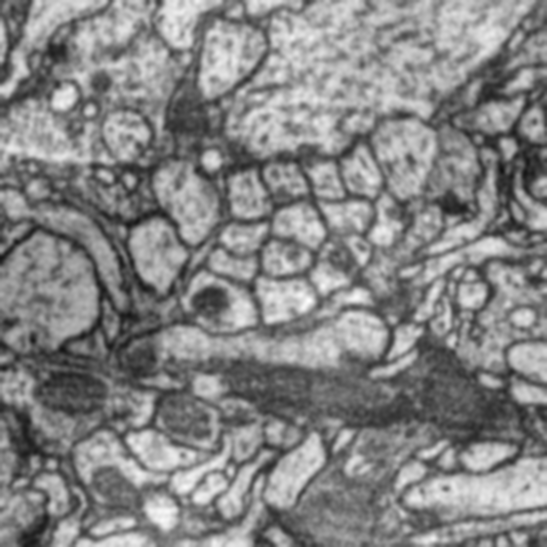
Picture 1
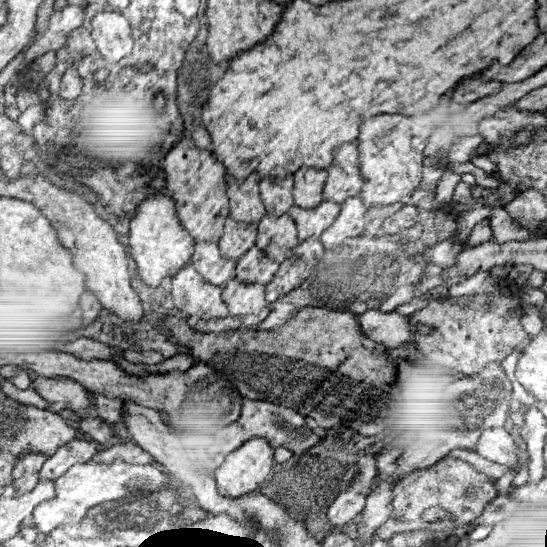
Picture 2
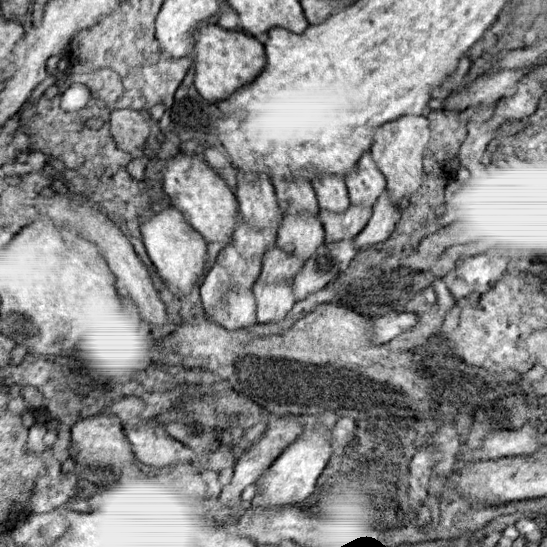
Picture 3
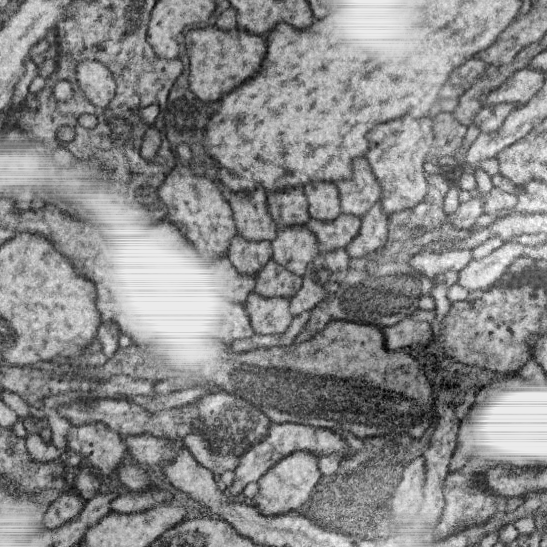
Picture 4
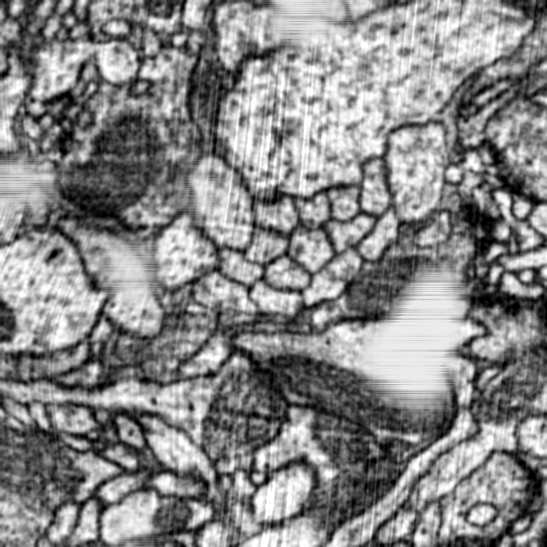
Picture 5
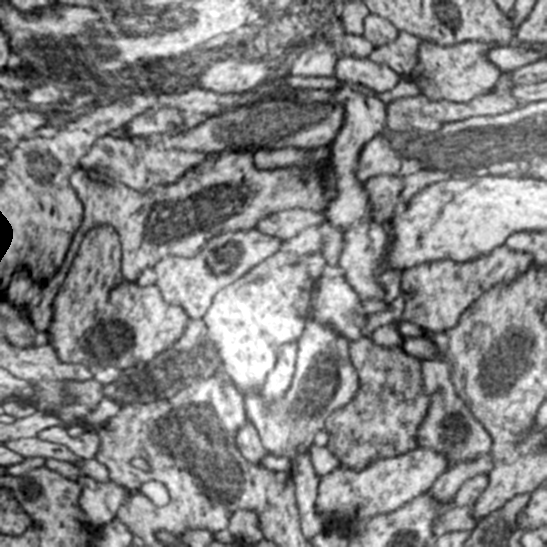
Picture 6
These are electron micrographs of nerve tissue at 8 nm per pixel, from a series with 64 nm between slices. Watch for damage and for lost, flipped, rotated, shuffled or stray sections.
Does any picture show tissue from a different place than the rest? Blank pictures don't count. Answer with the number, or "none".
6

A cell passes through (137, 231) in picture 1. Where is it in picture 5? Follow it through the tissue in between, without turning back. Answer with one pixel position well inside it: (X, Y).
(186, 257)

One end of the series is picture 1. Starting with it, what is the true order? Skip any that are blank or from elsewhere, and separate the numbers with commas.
1, 3, 4, 2, 5

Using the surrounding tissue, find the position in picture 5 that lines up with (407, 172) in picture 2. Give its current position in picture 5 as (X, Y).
(432, 181)

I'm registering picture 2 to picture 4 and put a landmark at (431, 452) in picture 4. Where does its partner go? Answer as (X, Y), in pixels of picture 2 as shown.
(387, 445)

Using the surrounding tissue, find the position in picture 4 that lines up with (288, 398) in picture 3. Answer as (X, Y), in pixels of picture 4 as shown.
(290, 407)

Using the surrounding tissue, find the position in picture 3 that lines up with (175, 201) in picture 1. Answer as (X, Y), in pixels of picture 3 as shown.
(186, 190)

